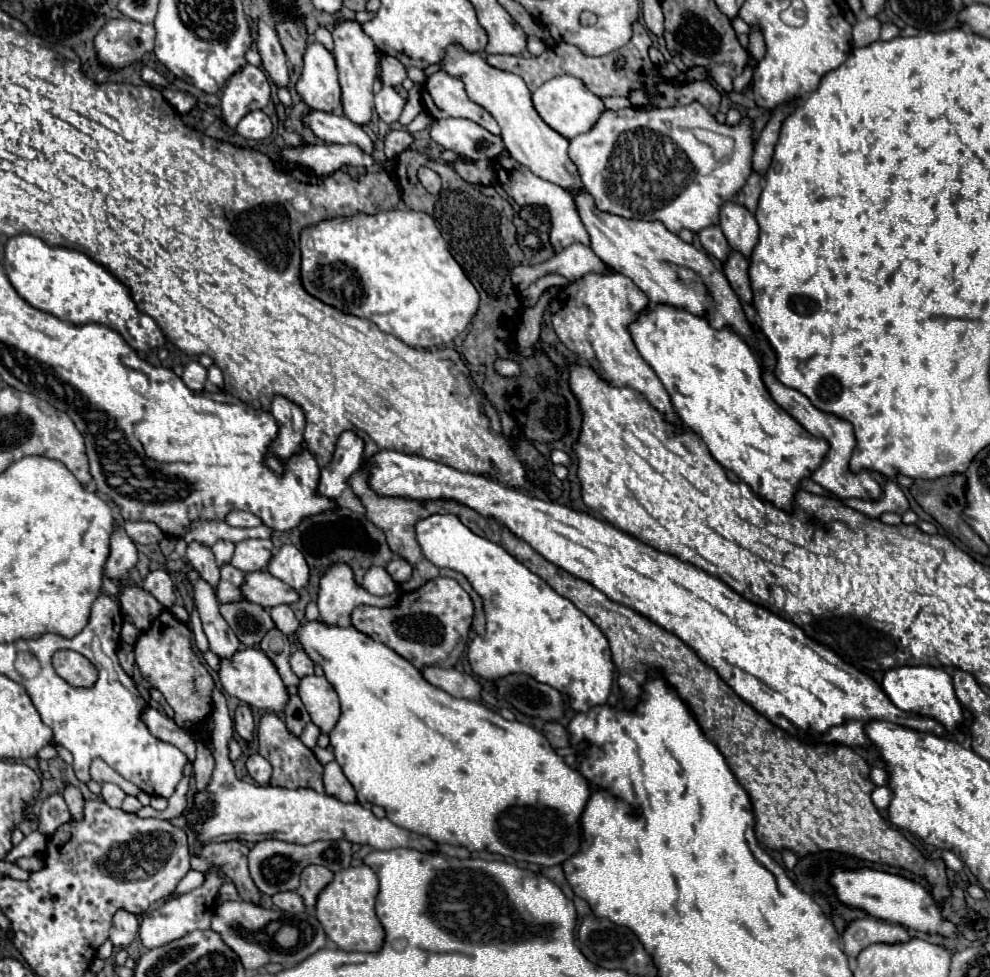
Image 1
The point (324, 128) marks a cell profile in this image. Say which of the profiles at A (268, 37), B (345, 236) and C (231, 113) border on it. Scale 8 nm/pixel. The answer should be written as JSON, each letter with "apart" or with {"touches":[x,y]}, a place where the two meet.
{"A":"apart","B":"apart","C":"apart"}

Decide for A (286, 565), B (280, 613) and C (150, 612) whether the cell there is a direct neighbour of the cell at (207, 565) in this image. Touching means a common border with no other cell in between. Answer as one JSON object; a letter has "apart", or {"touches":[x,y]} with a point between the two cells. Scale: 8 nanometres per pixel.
{"A":"apart","B":"apart","C":"apart"}

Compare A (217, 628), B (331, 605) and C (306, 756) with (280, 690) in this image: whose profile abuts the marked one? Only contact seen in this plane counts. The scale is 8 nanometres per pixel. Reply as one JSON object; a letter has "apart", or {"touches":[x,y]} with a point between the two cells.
{"A":{"touches":[232,656]},"B":"apart","C":{"touches":[274,712]}}

